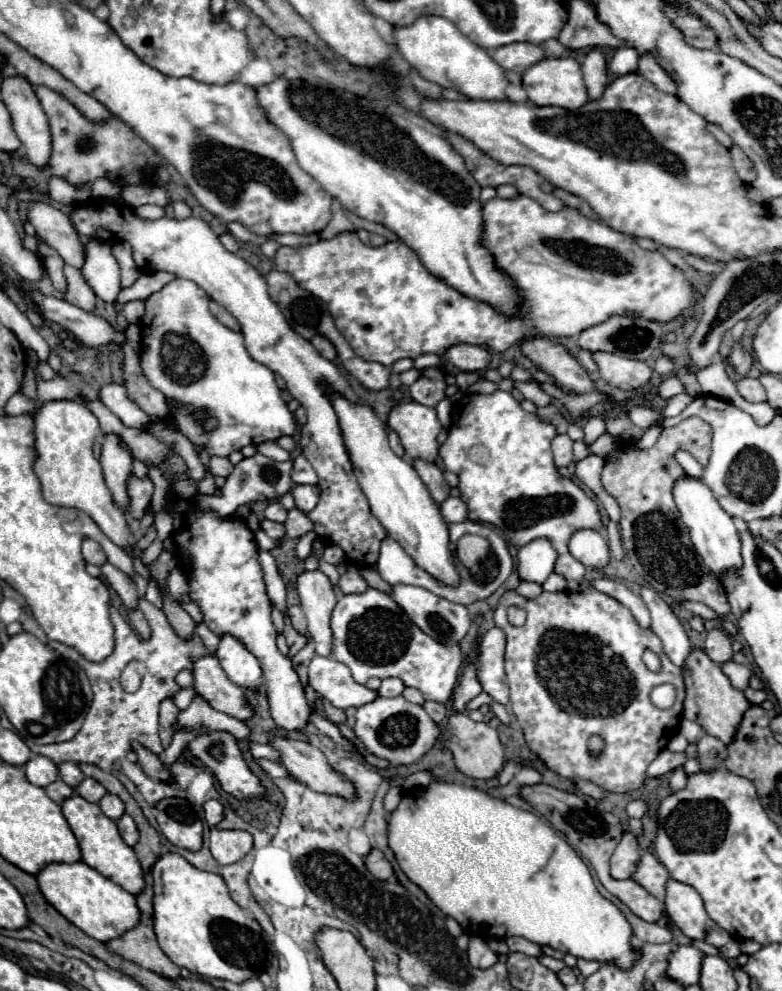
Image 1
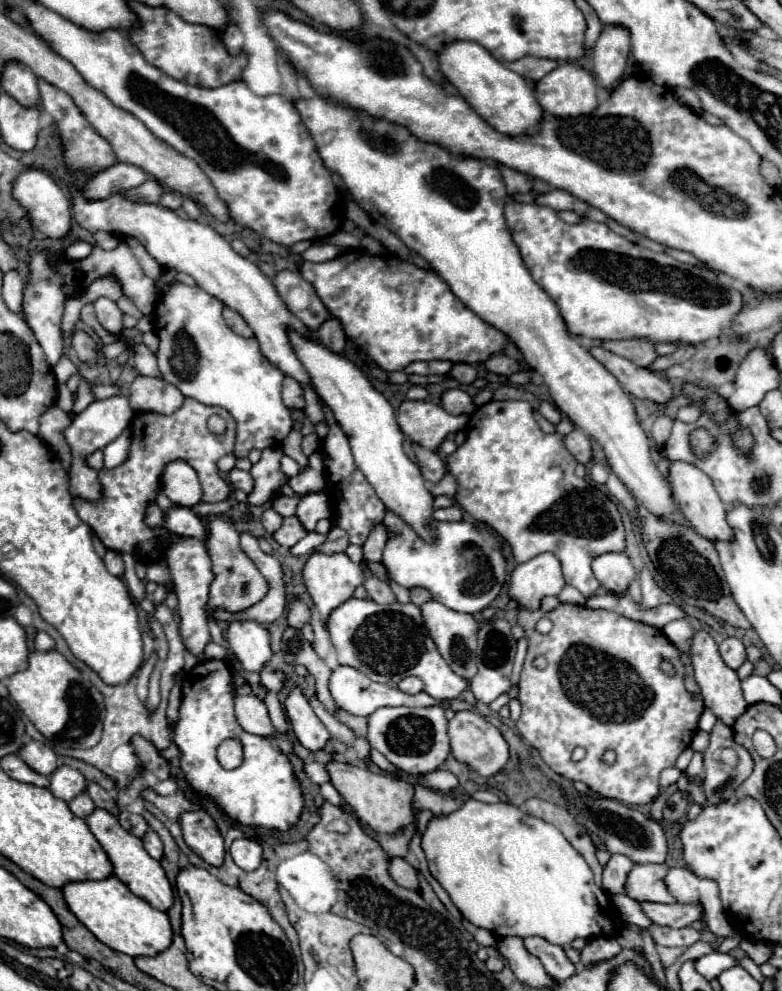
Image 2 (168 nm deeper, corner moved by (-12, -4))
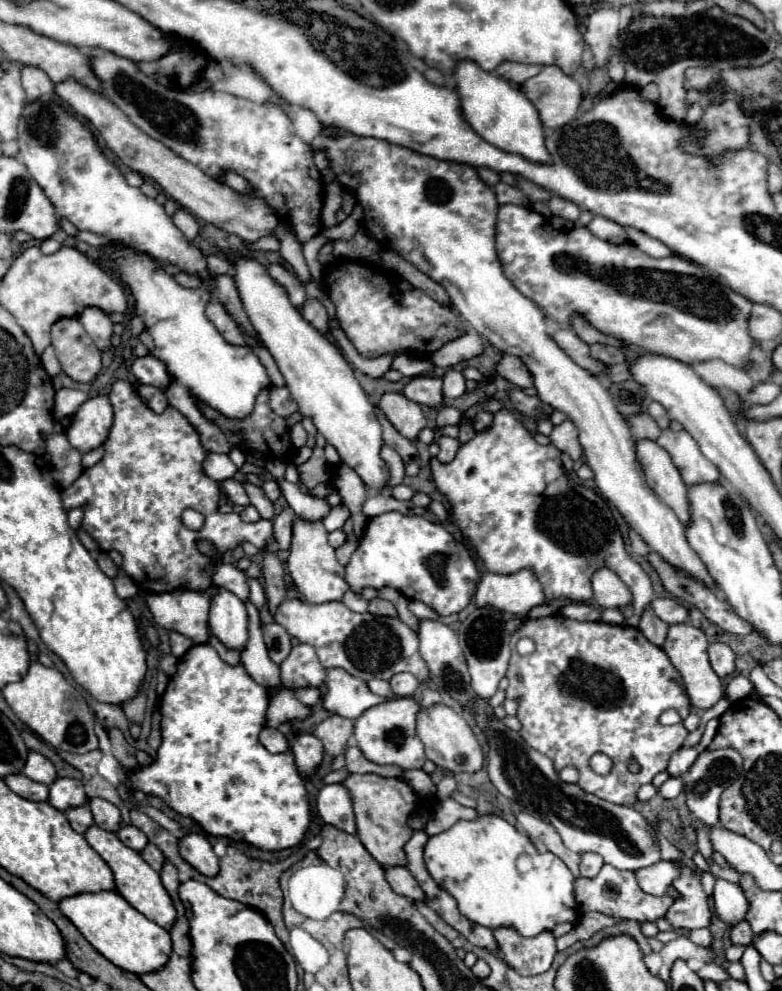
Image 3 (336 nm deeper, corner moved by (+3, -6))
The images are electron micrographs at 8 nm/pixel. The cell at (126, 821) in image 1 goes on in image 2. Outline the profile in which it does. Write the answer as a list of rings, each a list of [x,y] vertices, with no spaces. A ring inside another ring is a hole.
[[[154,830],[146,832],[146,836],[144,836],[142,840],[144,840],[144,848],[148,850],[148,854],[150,854],[152,858],[160,860],[164,852],[162,852],[162,842],[160,842],[160,838],[156,836],[156,832],[154,832]]]

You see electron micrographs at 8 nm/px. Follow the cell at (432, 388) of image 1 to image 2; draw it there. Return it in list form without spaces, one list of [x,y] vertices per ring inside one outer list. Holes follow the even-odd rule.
[[[448,390],[442,394],[442,408],[454,416],[472,414],[476,410],[472,398],[464,390]]]

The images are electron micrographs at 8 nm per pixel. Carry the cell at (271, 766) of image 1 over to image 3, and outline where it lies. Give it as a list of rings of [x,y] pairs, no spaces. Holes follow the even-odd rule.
[[[341,784],[323,786],[317,794],[317,810],[323,822],[347,834],[355,834],[355,814],[353,814],[351,798],[345,786]]]

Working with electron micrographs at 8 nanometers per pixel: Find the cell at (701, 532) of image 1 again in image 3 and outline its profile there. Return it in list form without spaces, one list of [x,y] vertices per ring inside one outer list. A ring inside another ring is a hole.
[[[643,440],[637,442],[637,458],[645,470],[649,486],[657,496],[677,514],[677,518],[689,526],[691,524],[691,504],[687,498],[689,488],[685,486],[679,470],[673,466],[673,460],[657,442]]]

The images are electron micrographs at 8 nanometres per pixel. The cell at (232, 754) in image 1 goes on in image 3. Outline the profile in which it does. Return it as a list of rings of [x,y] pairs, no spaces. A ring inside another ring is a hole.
[[[205,644],[205,646],[193,646],[177,664],[177,672],[171,676],[169,684],[167,684],[167,690],[163,694],[163,702],[161,702],[161,714],[163,714],[163,720],[161,720],[161,746],[157,750],[157,760],[147,766],[147,768],[141,768],[141,770],[135,770],[135,772],[129,772],[127,776],[127,786],[129,790],[141,790],[145,794],[155,794],[159,798],[163,798],[167,802],[167,806],[171,806],[175,812],[183,814],[183,816],[189,816],[193,818],[207,834],[211,836],[225,836],[225,838],[231,838],[231,840],[245,840],[261,850],[283,850],[283,848],[291,848],[291,846],[297,846],[305,832],[307,832],[307,826],[309,826],[309,802],[307,802],[307,790],[303,786],[303,778],[299,776],[297,772],[297,766],[295,766],[295,758],[291,752],[285,752],[285,754],[271,754],[267,752],[257,736],[259,732],[263,730],[265,726],[265,710],[267,710],[267,704],[269,704],[269,692],[255,684],[243,666],[229,666],[225,664],[219,654],[215,652],[215,648],[211,644]]]

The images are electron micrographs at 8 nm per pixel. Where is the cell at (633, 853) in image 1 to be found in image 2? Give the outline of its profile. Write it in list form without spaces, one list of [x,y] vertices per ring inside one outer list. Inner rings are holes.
[[[612,854],[612,860],[608,860],[608,864],[604,866],[604,872],[602,872],[602,888],[608,894],[622,894],[626,876],[632,866],[634,864],[630,862],[630,858],[626,858],[622,854]]]

